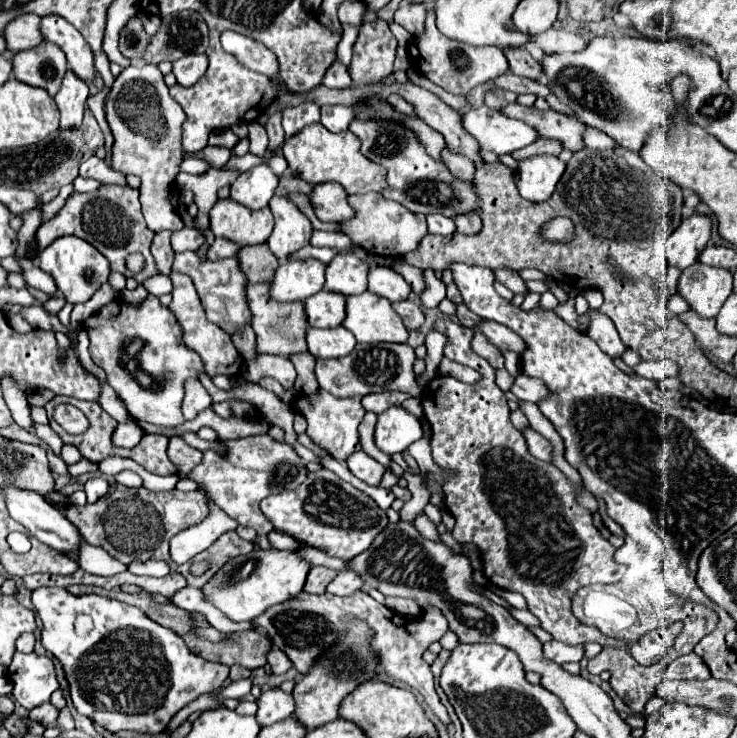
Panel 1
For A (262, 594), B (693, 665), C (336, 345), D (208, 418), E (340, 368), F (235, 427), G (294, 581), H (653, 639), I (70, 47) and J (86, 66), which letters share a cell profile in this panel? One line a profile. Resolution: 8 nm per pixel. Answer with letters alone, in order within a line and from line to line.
A G
B
C
D F
E
H
I J

